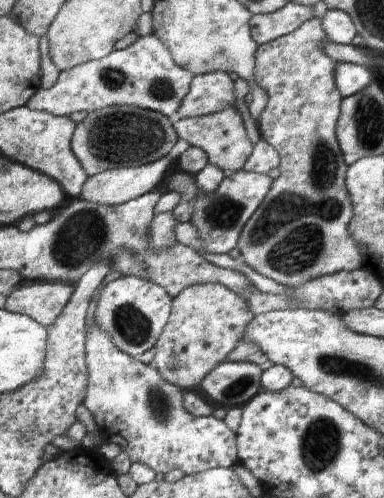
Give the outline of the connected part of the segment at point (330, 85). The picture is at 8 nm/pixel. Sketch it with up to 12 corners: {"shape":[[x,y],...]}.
{"shape":[[321,18],[257,48],[280,176],[241,260],[287,287],[362,268]]}

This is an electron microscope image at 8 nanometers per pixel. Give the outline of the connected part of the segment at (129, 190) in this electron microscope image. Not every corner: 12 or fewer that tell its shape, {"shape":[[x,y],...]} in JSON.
{"shape":[[188,150],[140,167],[89,176],[79,196],[120,205],[158,190],[166,172]]}

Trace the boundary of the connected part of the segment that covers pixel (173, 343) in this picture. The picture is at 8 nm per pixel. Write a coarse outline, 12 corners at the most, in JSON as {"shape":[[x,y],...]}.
{"shape":[[220,284],[173,303],[152,366],[182,392],[234,352],[254,316]]}

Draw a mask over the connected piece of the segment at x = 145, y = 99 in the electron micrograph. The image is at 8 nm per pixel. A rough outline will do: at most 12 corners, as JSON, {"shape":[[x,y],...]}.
{"shape":[[151,33],[62,71],[25,106],[173,118],[193,76]]}

